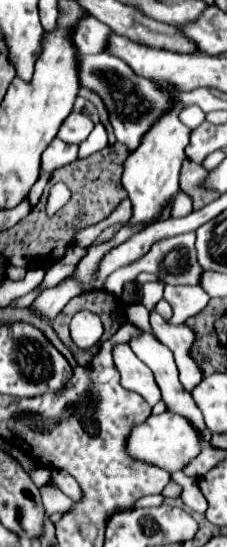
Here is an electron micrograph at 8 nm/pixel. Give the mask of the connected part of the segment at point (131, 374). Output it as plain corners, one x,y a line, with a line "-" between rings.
118,344
114,348
114,364
122,376
122,386
133,392
138,392
144,396
144,400
154,406
158,404
160,398
160,388
154,380
152,370
136,358
136,354
131,350
128,344

